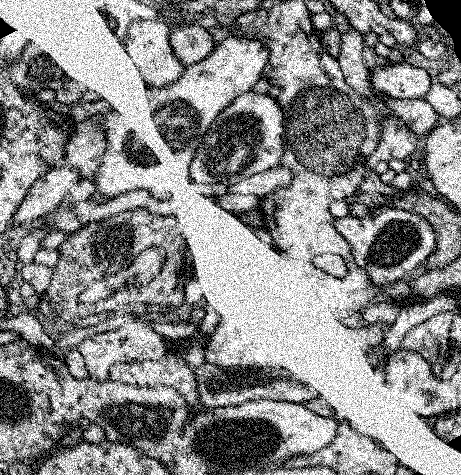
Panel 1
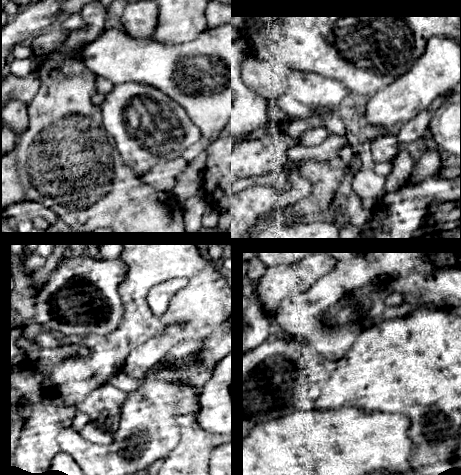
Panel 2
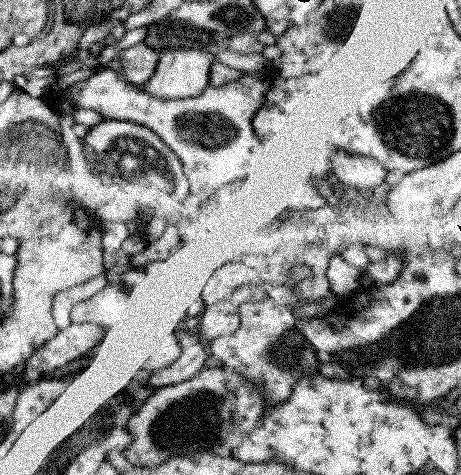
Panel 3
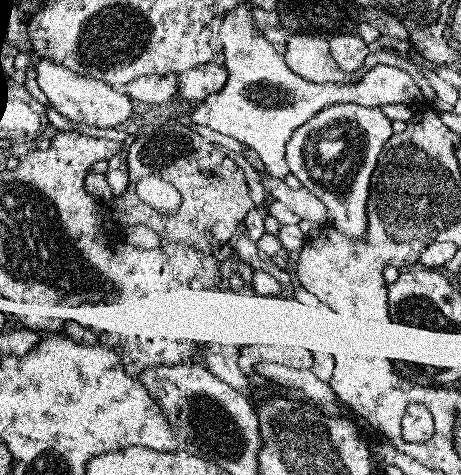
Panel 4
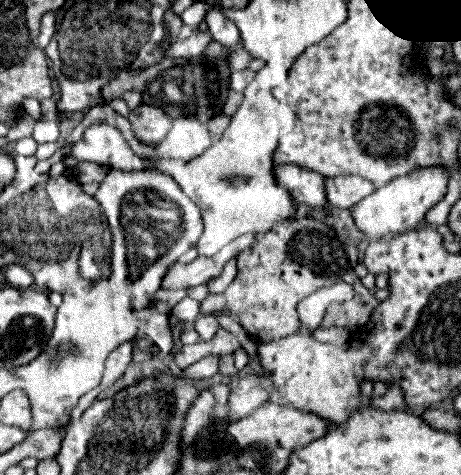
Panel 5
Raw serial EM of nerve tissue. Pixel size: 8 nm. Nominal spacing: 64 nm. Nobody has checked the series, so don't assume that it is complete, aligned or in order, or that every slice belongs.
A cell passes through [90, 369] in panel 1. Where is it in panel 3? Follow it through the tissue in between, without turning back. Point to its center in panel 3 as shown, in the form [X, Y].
[222, 282]

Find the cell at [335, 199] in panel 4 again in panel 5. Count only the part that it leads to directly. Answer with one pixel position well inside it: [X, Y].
[141, 253]

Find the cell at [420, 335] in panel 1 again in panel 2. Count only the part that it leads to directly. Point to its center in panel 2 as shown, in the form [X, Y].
[103, 407]

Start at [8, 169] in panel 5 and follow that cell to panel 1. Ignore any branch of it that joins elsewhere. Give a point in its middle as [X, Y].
[405, 80]

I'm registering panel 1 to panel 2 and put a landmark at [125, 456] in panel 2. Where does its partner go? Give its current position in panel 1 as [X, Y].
[437, 394]

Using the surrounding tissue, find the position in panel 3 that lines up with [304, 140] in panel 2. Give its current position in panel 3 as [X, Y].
[328, 216]

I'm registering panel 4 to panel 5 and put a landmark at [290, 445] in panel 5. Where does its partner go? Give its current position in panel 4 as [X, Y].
[169, 395]

